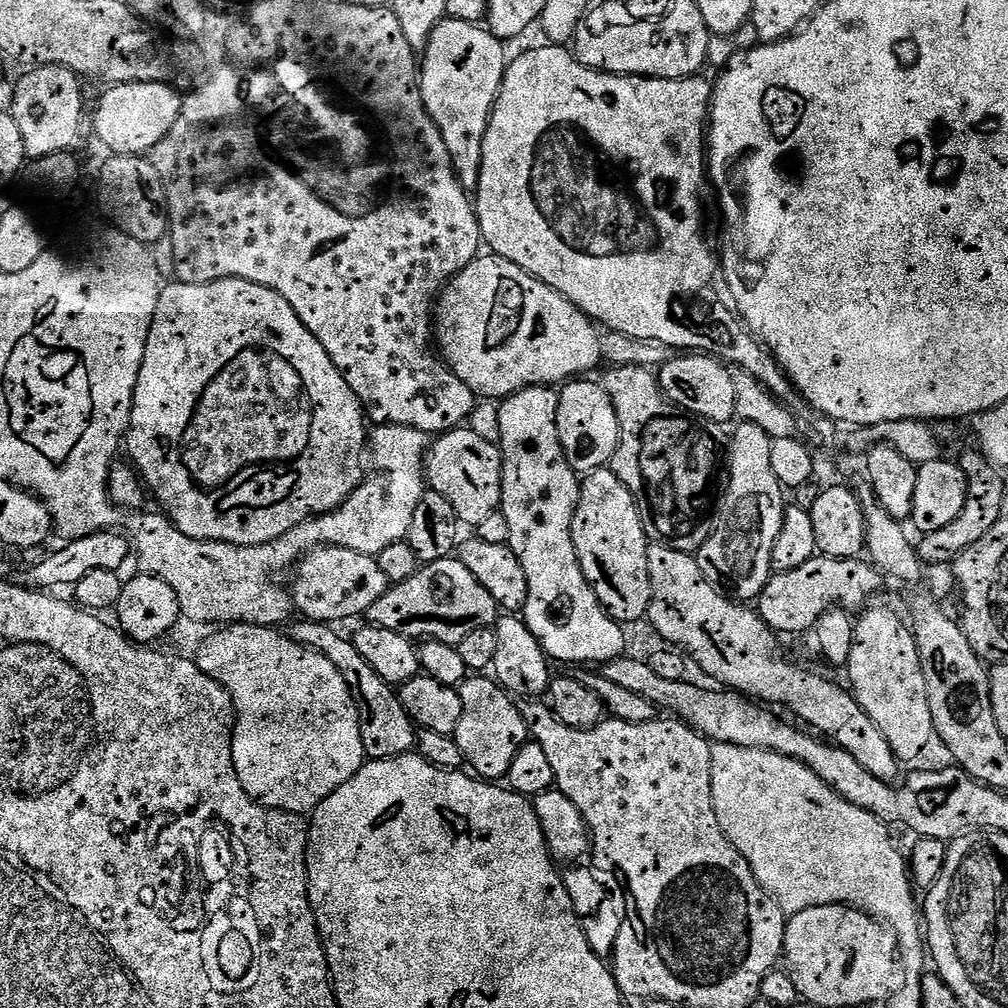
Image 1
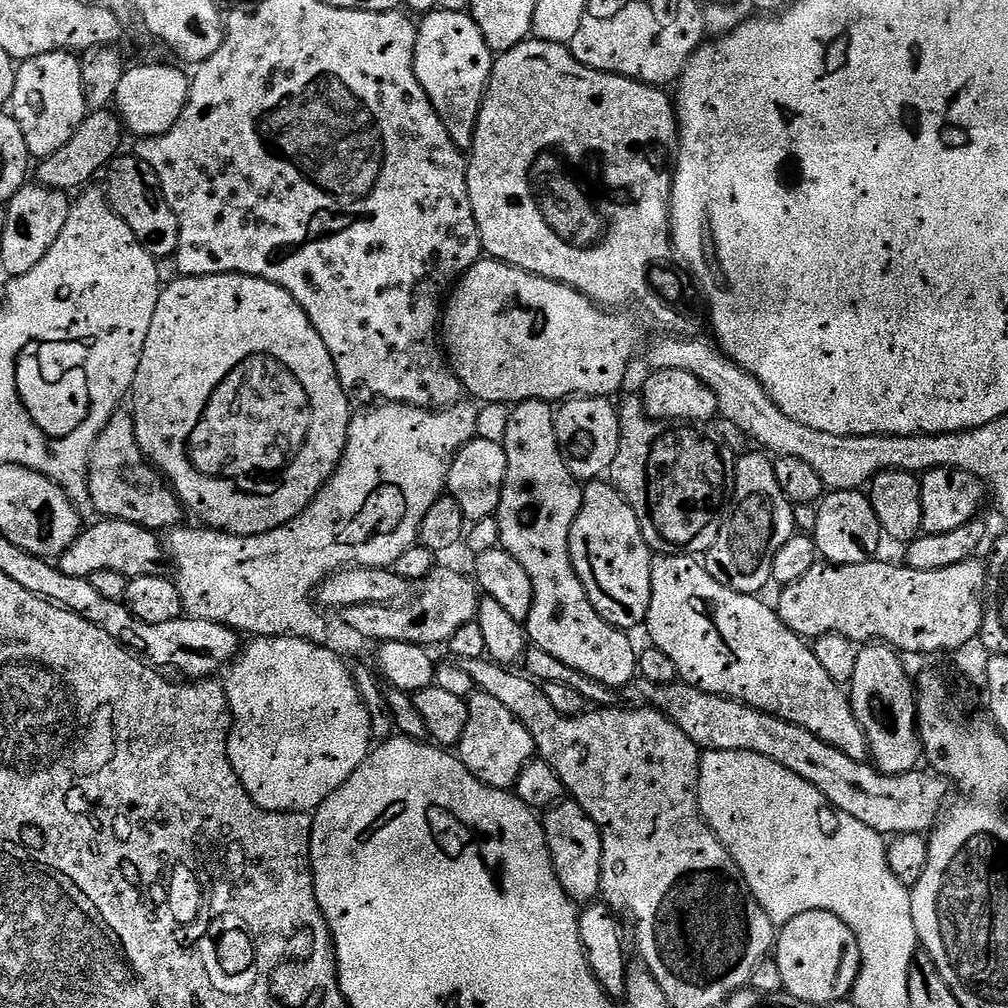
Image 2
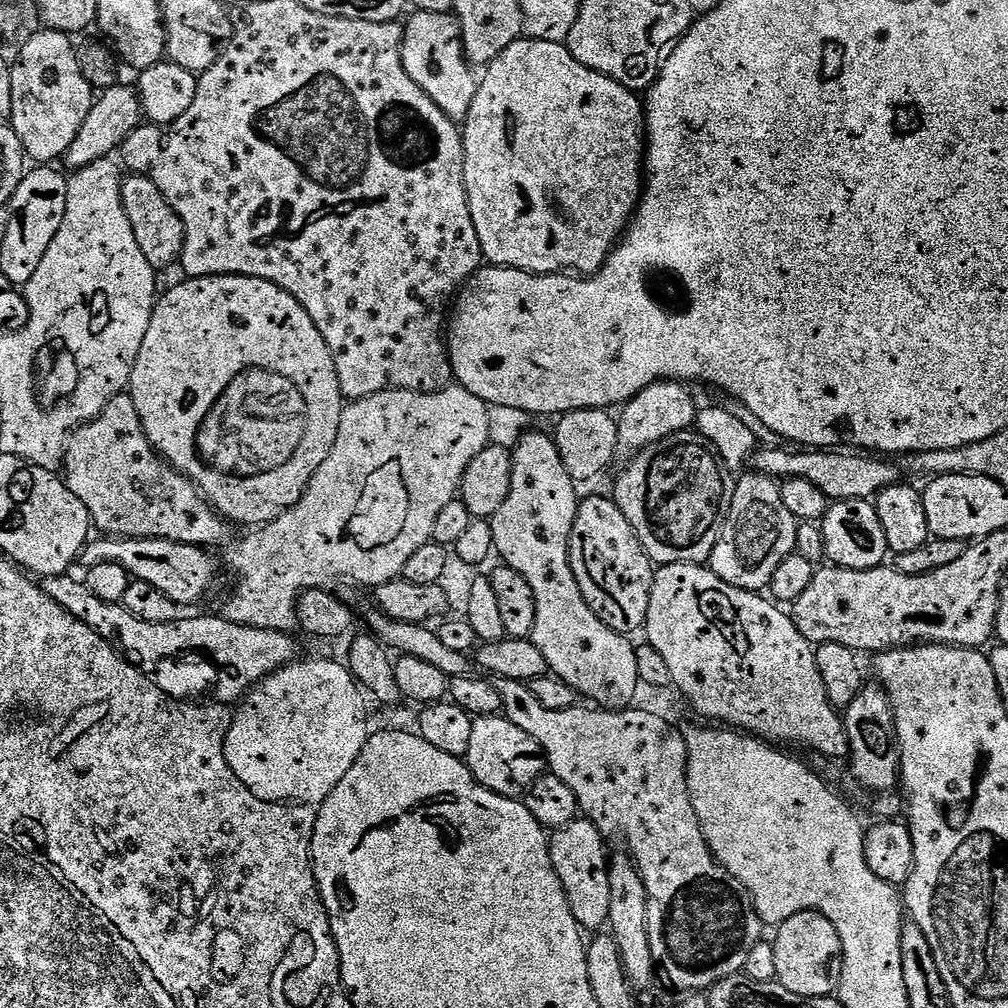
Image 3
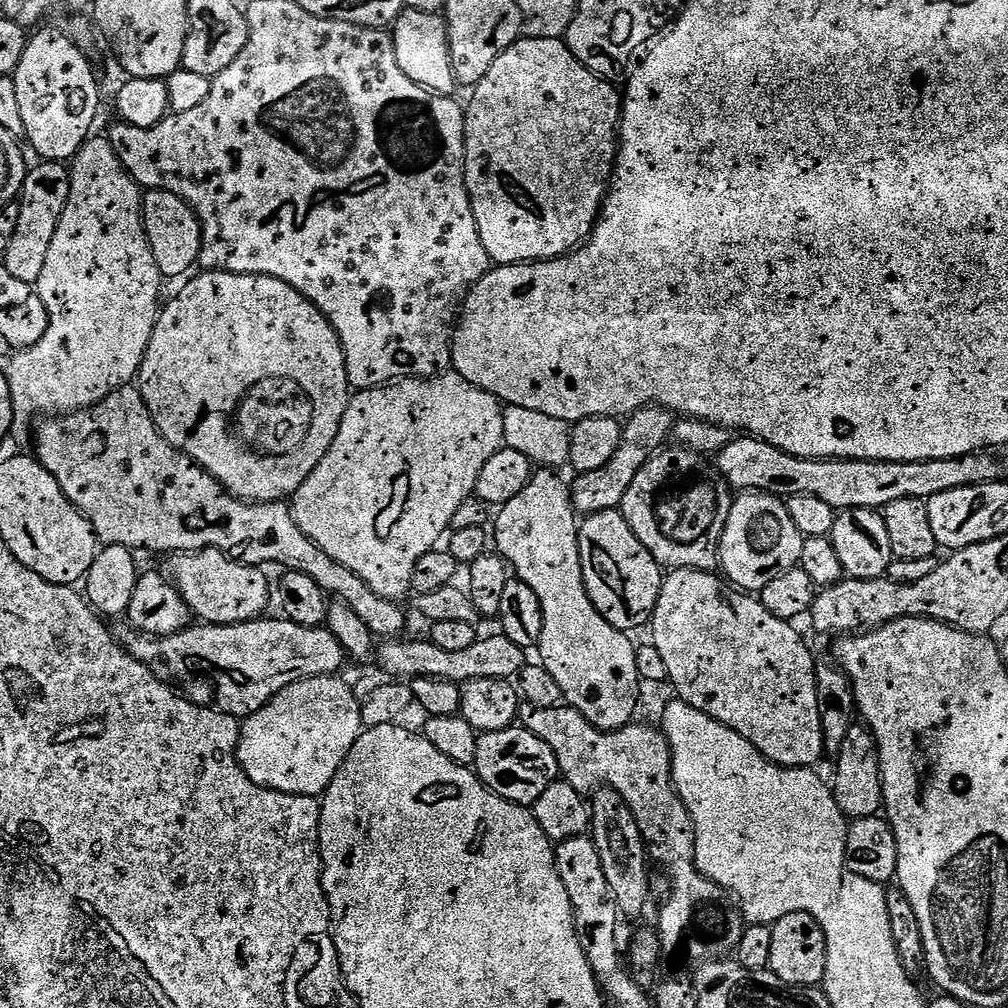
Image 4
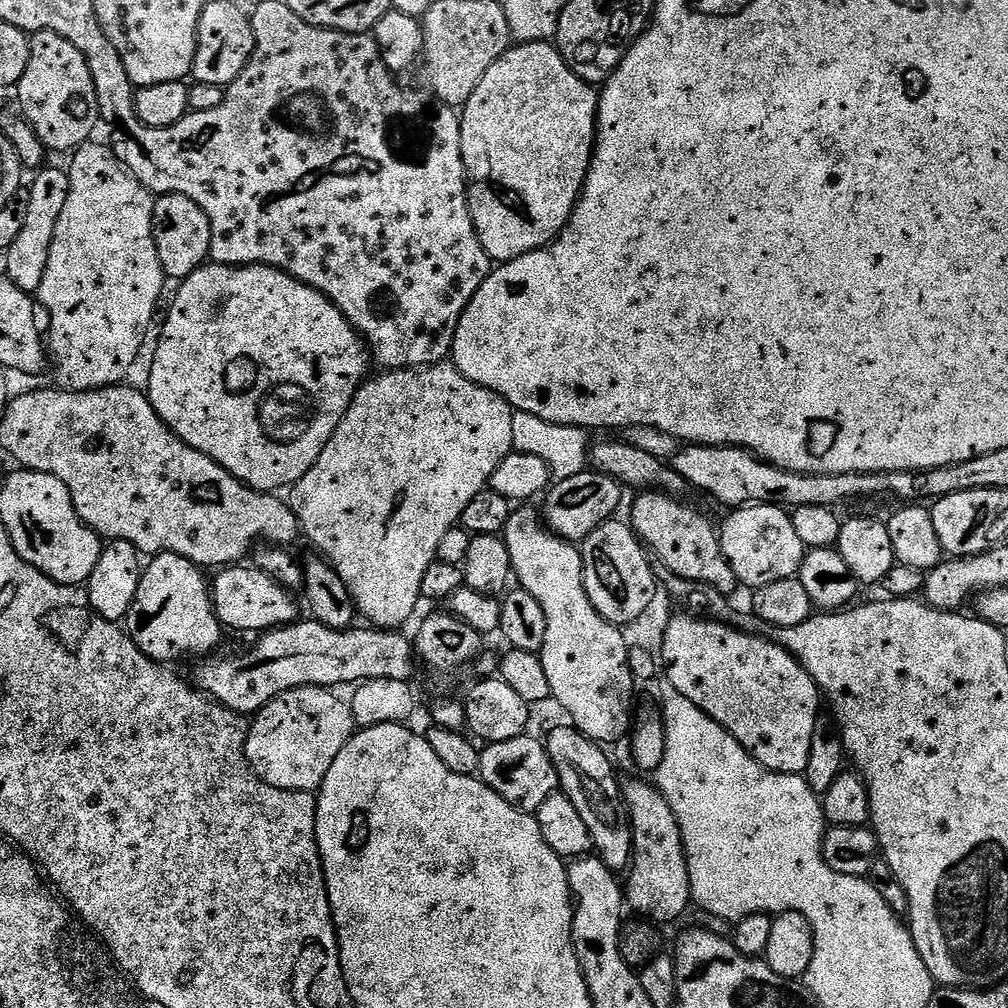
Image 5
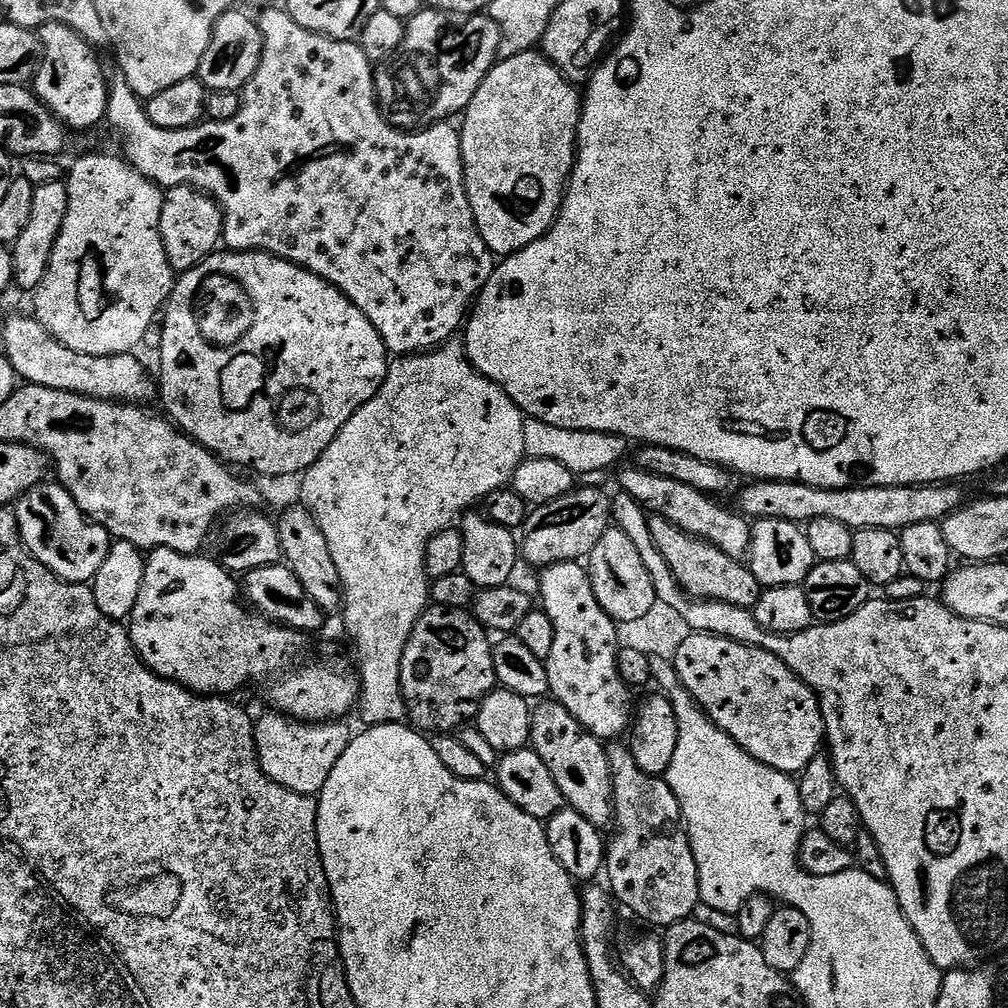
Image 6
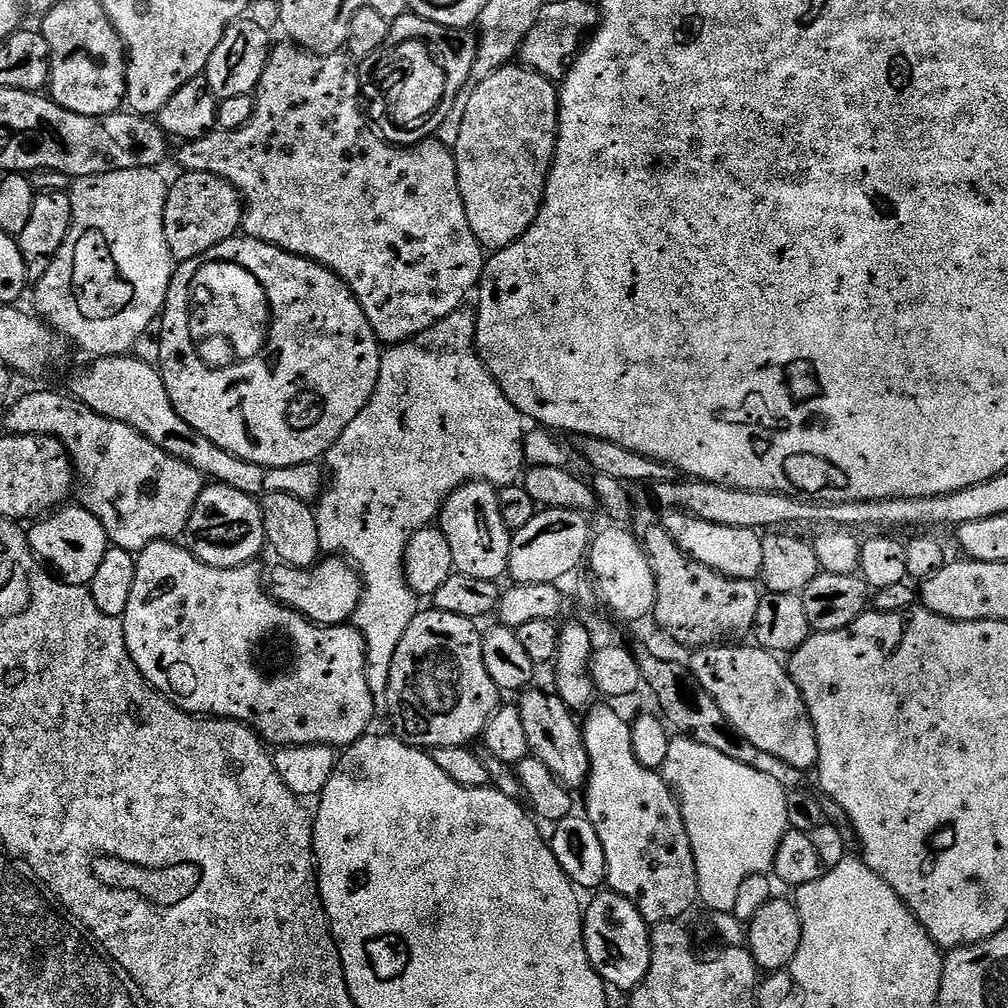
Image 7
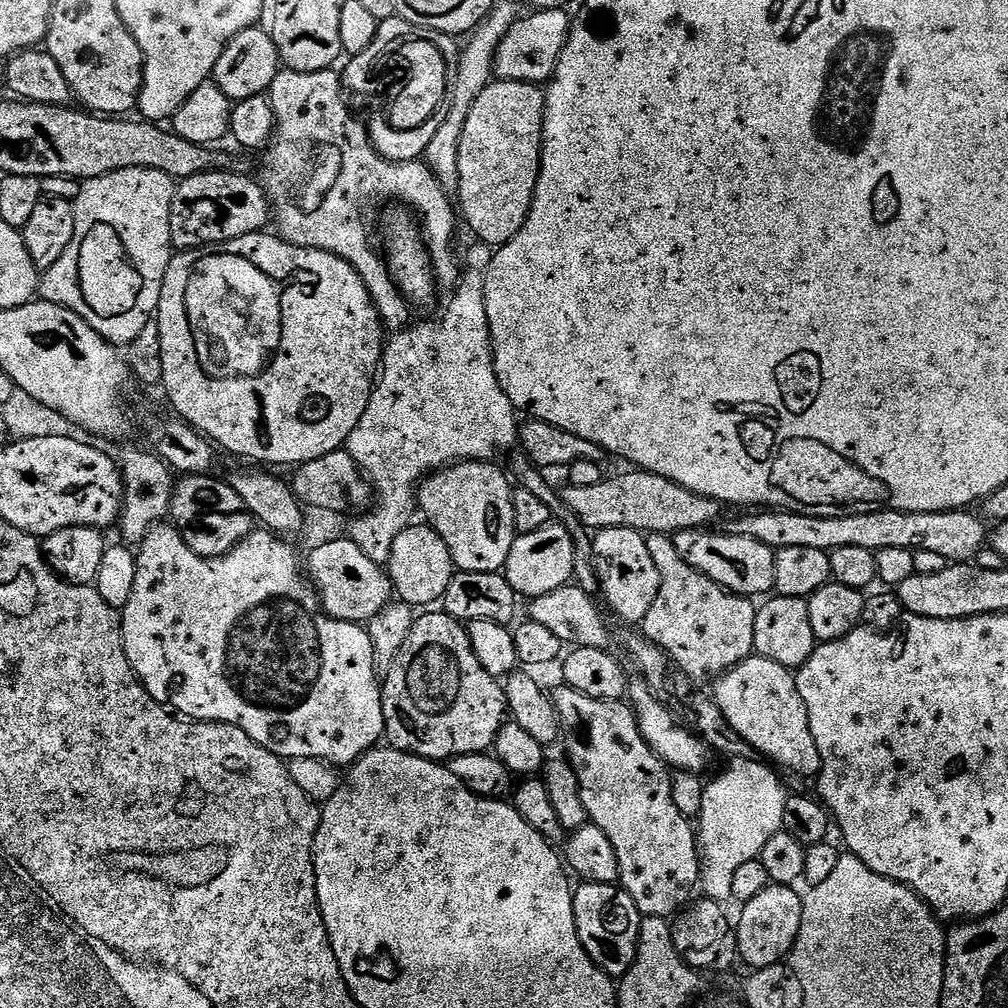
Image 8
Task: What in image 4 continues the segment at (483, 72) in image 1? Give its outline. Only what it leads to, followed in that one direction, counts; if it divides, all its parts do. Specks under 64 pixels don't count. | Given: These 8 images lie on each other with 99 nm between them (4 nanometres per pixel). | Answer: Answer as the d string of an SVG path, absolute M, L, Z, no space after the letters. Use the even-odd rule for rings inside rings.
M405 8L391 24L390 31L398 66L402 66L402 74L406 74L410 82L442 96L452 96L454 90L457 91L456 75L450 62L448 25L443 15L422 14L422 10Z

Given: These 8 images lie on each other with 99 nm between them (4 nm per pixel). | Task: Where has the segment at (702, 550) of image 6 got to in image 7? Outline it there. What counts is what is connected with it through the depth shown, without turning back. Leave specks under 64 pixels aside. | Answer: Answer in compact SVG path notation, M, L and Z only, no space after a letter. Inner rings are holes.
M660 522L645 530L642 543L656 579L654 620L678 643L699 650L735 641L735 636L749 635L755 629L762 595L757 581L735 580L702 566L702 562L694 562L694 558L678 550L678 542L670 538Z

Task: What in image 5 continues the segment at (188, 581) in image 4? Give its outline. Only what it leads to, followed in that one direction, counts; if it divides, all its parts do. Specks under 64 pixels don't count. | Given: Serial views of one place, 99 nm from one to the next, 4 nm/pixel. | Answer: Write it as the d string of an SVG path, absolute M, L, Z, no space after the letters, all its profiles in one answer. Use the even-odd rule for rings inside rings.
M228 566L223 570L215 573L214 579L211 581L212 604L216 608L216 617L219 618L221 625L225 629L233 628L236 632L256 632L255 634L263 634L273 628L286 628L290 624L297 623L296 604L292 601L293 593L289 589L284 588L278 582L274 582L264 572L262 568L255 566Z

